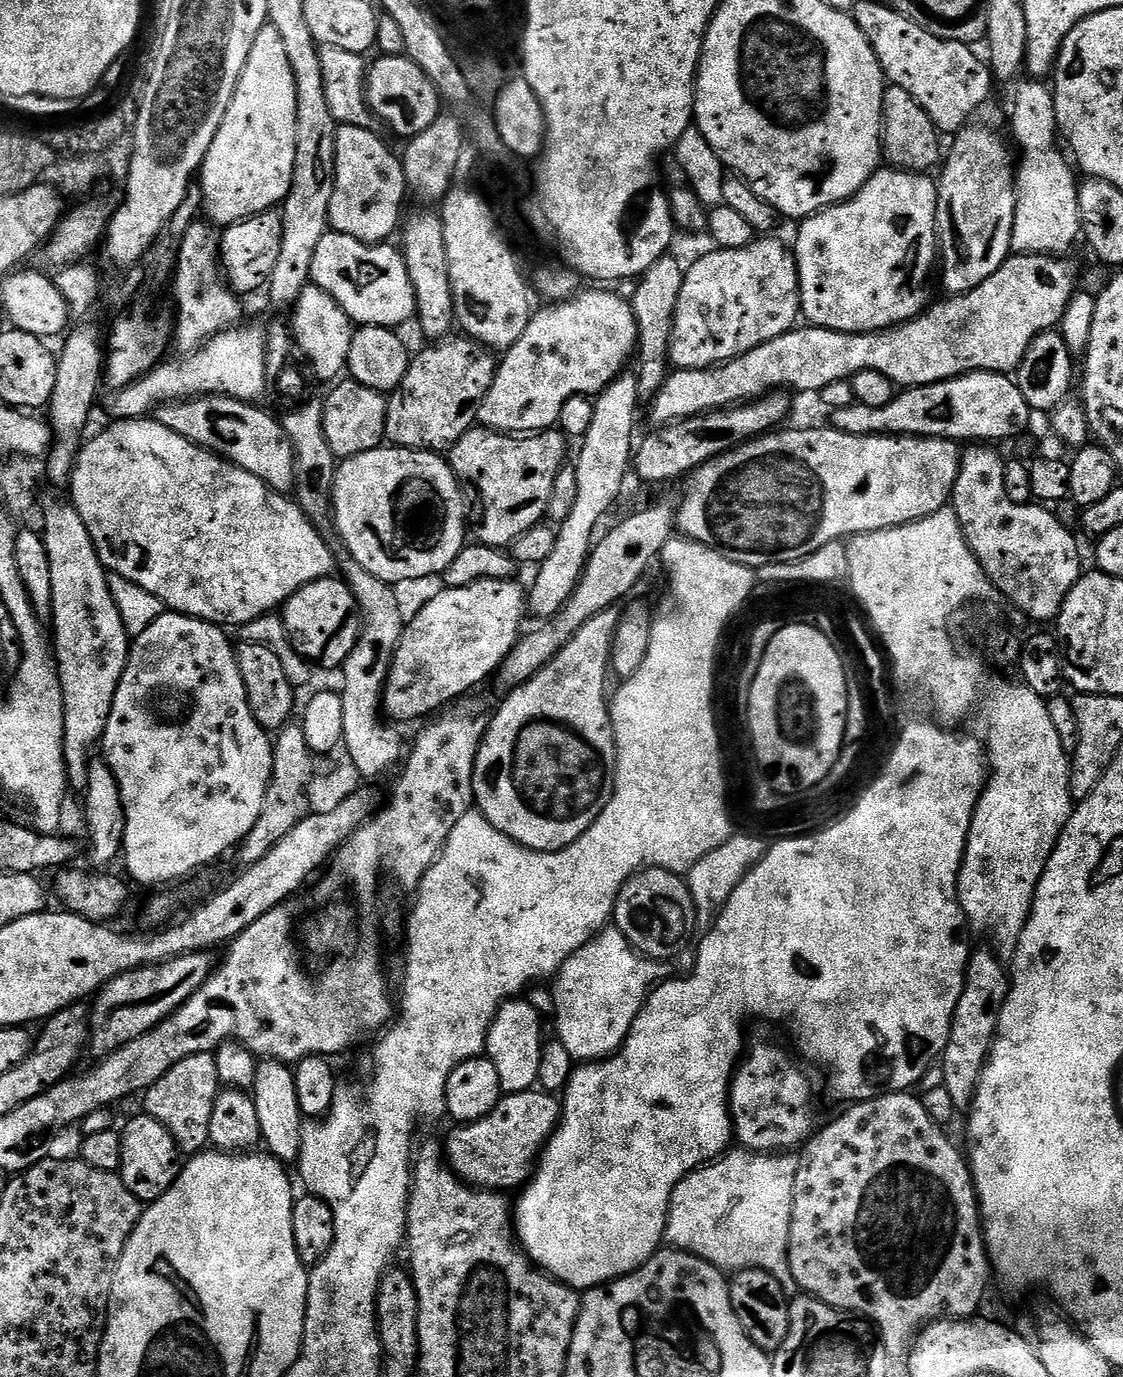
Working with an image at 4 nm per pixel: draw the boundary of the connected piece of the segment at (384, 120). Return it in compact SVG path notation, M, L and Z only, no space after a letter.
M381 55L380 60L371 61L368 69L368 104L372 107L377 121L381 125L393 128L403 138L411 138L422 134L430 122L434 122L442 114L440 93L426 78L426 74L407 55Z

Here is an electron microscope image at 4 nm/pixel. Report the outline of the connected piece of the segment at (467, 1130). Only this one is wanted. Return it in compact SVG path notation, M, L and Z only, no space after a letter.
M529 1090L527 1092L513 1092L501 1095L499 1102L492 1107L492 1112L486 1114L473 1124L461 1124L453 1127L453 1132L442 1140L442 1152L446 1157L446 1164L455 1172L464 1183L481 1190L508 1190L504 1188L519 1189L526 1184L534 1171L534 1165L548 1137L556 1130L560 1119L562 1104L548 1092Z

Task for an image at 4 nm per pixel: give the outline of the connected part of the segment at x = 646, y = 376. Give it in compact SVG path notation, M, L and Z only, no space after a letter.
M665 254L645 270L643 276L635 281L636 289L630 295L632 313L636 319L636 350L635 359L640 359L640 369L634 372L638 382L641 401L651 401L652 397L667 378L670 371L668 351L670 350L670 338L674 326L674 314L678 306L678 294L682 294L682 282L686 268L682 263L672 257L672 254Z

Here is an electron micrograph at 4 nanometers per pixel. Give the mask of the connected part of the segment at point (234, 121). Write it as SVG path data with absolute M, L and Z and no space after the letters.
M266 23L262 26L262 30L258 30L258 38L254 38L254 46L250 46L250 58L246 58L246 66L242 70L238 90L226 110L226 118L222 118L222 126L218 134L214 134L214 142L210 142L210 150L198 173L198 183L204 195L203 215L213 225L227 226L236 224L239 220L248 220L251 216L259 216L261 212L283 205L292 185L295 153L294 70L290 70L290 58L286 54L278 30L274 30L272 24Z

